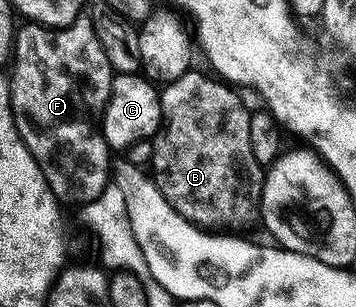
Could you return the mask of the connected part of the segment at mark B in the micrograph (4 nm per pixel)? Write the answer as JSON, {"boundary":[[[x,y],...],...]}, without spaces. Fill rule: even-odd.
{"boundary":[[[207,71],[195,72],[183,72],[178,79],[169,80],[163,85],[164,88],[160,92],[160,129],[150,144],[153,168],[151,171],[162,194],[186,219],[204,226],[226,224],[230,220],[244,220],[251,212],[253,215],[257,211],[264,189],[265,169],[257,158],[254,158],[250,130],[246,130],[252,112],[233,85]],[[208,88],[224,95],[215,105],[214,112],[242,112],[242,116],[214,116],[228,118],[214,120],[214,135],[224,136],[222,140],[234,136],[234,148],[210,148],[210,144],[206,144],[205,148],[198,148],[198,136],[210,134],[210,124],[207,120],[198,119],[198,126],[194,126],[194,118],[176,120],[176,112],[172,108],[180,108],[183,104],[188,108],[194,107],[207,94]]]}

